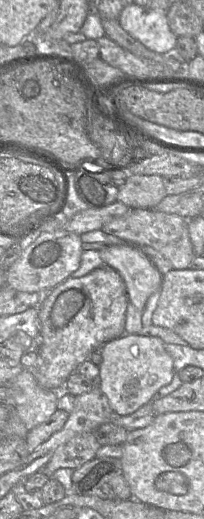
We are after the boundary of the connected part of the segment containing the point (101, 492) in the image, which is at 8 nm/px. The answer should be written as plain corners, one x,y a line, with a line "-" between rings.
94,458
74,470
71,492
106,500
128,500
131,489
125,479
121,459

